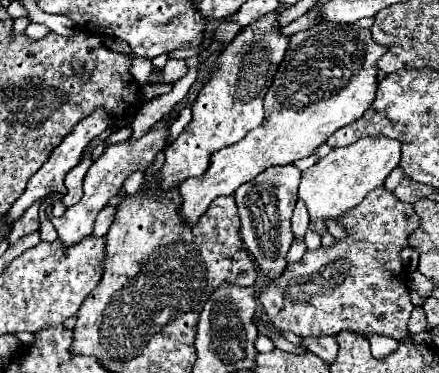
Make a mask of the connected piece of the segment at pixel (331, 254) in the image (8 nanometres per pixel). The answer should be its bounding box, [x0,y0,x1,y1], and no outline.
[260,186,420,340]

